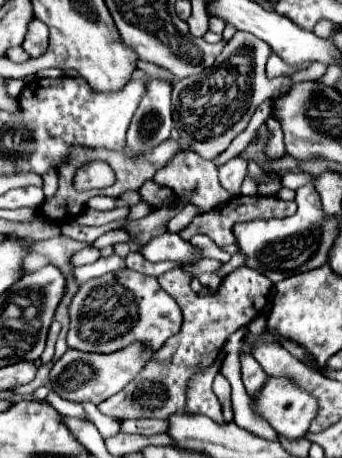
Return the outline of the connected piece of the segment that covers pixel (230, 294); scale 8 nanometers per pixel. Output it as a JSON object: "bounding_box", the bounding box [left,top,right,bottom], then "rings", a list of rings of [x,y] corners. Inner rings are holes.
{"bounding_box":[98,266,272,420],"rings":[[[180,266],[158,276],[158,282],[180,304],[182,316],[184,316],[182,330],[164,342],[164,346],[156,354],[156,360],[152,360],[152,364],[148,364],[148,368],[144,368],[144,372],[140,372],[140,376],[128,384],[128,388],[124,388],[122,392],[98,404],[98,410],[102,414],[114,416],[118,420],[156,418],[156,414],[160,414],[160,418],[166,418],[174,412],[184,412],[188,382],[198,372],[214,364],[226,338],[234,330],[246,326],[252,318],[260,314],[272,286],[272,282],[262,272],[248,266],[242,266],[230,272],[222,280],[218,296],[196,294],[190,288],[192,276]]]}

